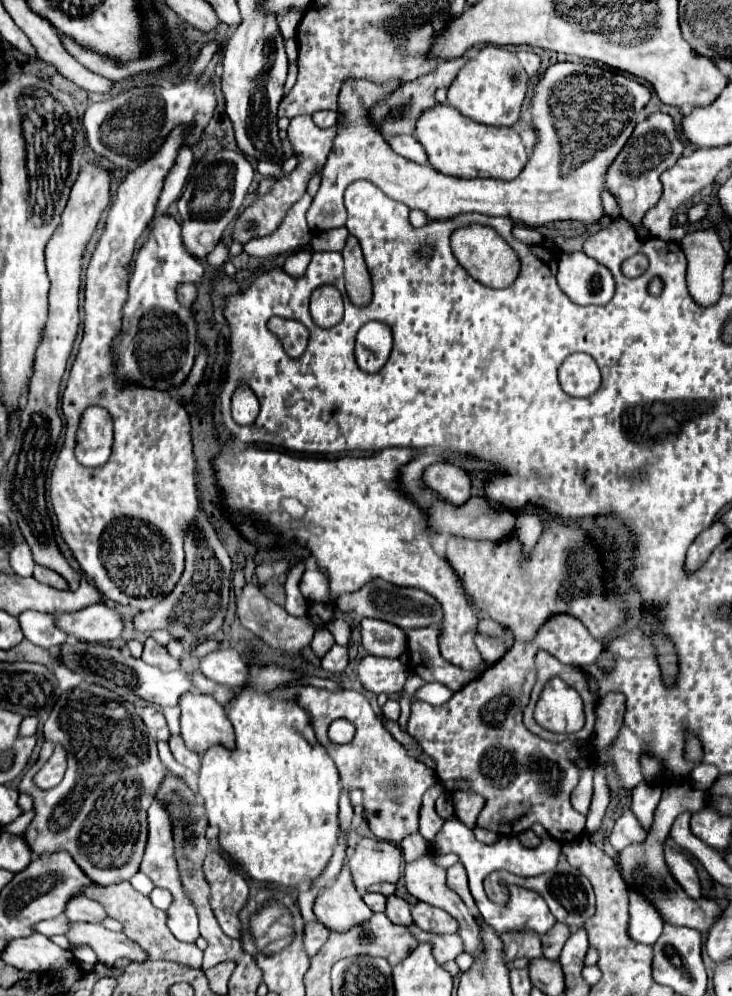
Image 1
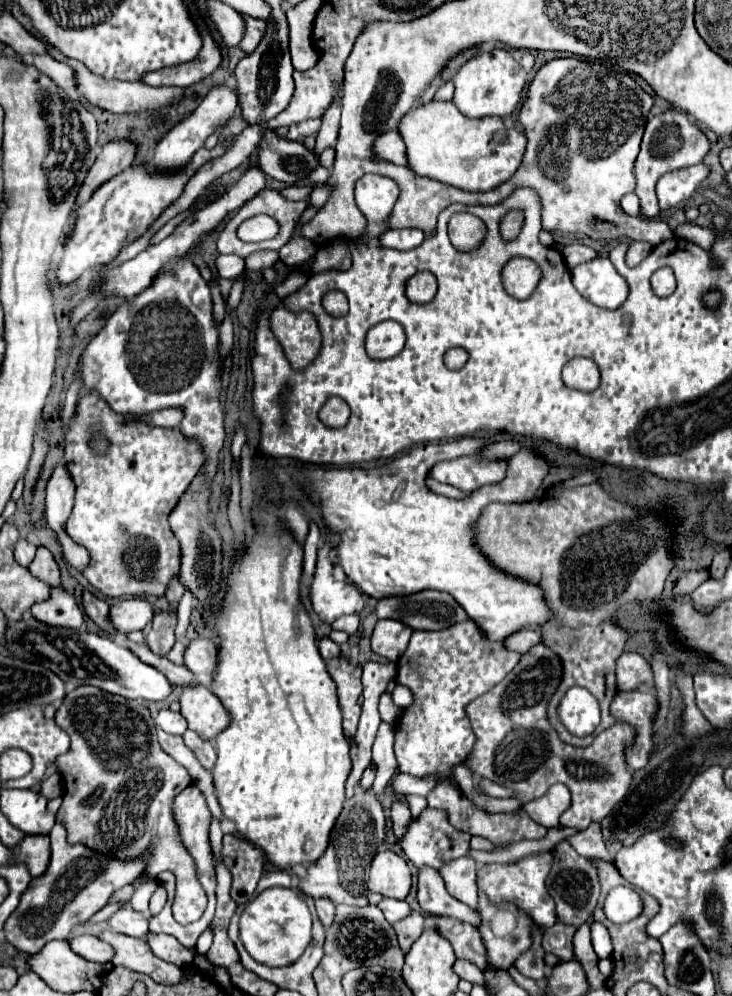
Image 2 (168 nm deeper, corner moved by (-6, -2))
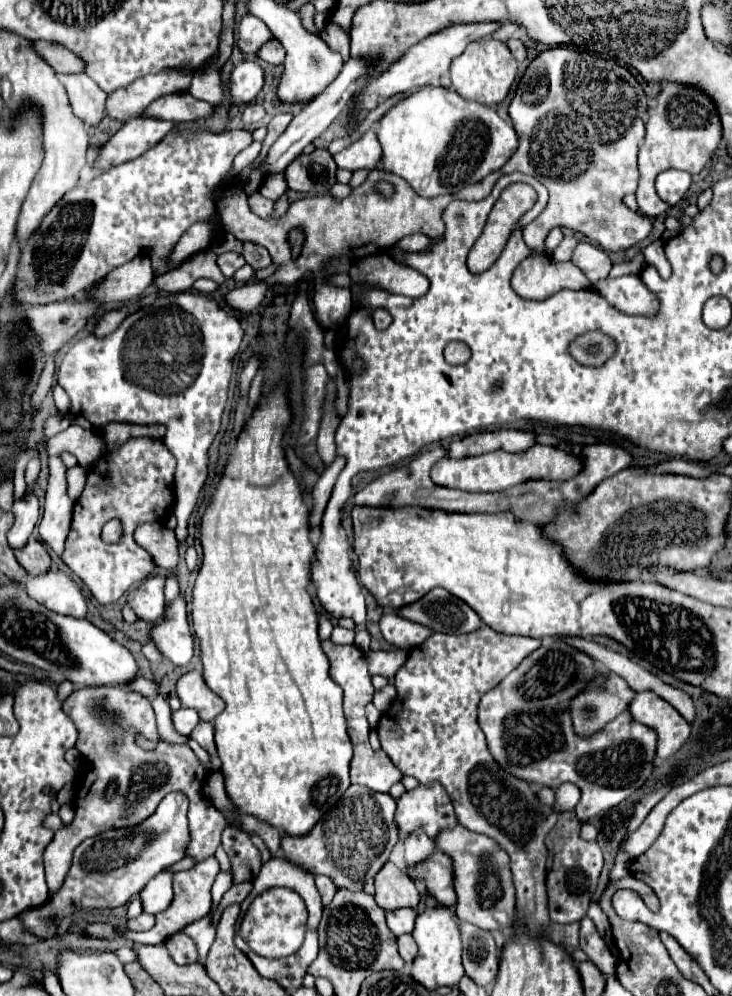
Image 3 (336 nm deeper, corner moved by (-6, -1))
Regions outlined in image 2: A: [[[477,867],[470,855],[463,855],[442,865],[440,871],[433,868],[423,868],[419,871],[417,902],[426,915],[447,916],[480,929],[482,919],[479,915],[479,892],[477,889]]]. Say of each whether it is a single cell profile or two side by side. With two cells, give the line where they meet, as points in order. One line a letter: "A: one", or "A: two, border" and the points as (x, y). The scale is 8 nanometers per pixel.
A: two, border (439, 871), (445, 889), (455, 899), (478, 909)

